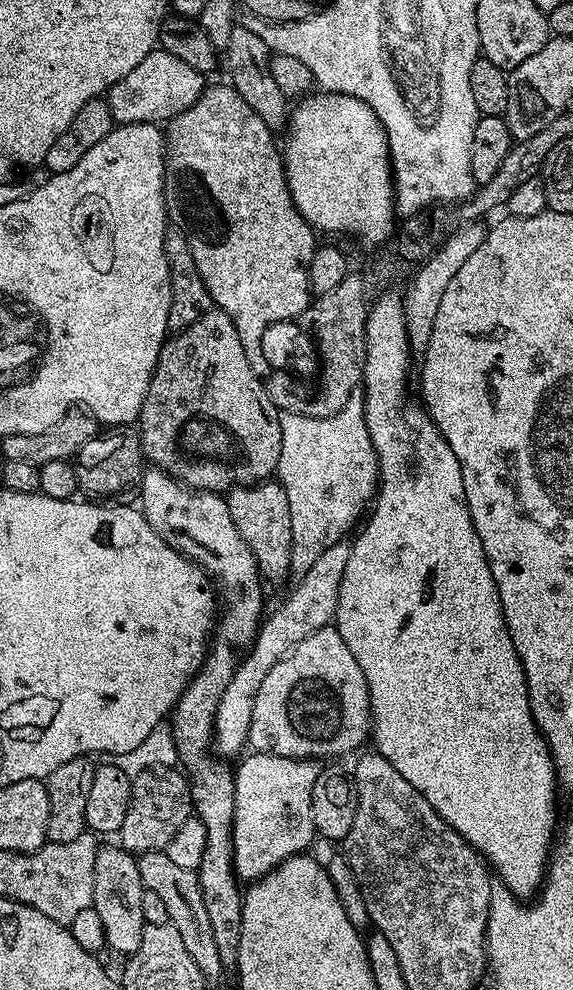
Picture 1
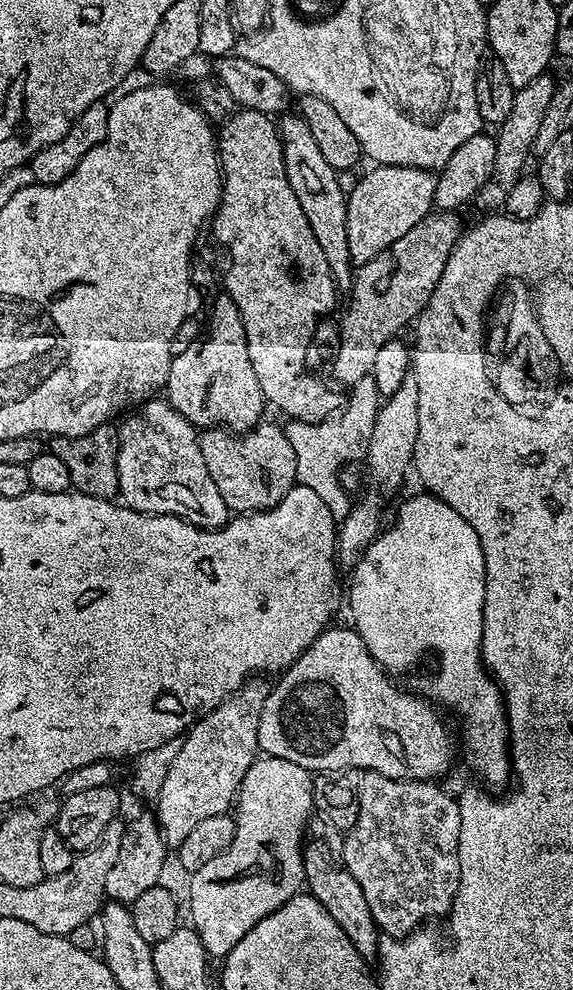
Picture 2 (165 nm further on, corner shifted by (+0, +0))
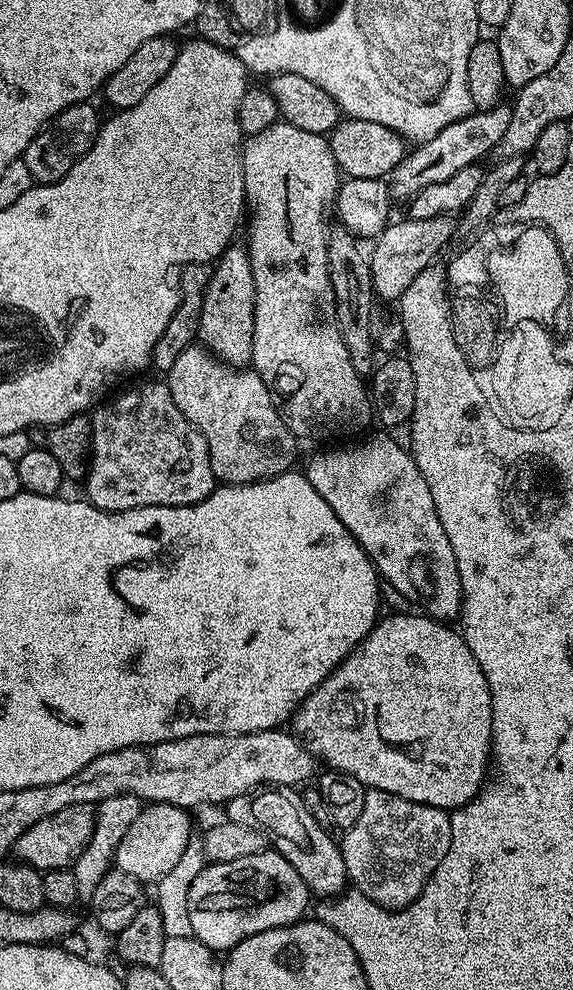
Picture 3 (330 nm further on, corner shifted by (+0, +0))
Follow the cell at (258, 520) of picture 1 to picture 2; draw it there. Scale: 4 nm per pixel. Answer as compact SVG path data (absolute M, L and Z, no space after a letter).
M261 422L243 434L233 434L222 428L205 428L199 433L202 458L206 458L206 470L210 470L210 478L214 478L214 486L218 486L218 494L222 494L222 502L226 502L229 513L264 512L267 508L278 506L278 502L282 502L282 498L286 498L288 491L297 483L294 446L290 446L290 438L286 438L279 423L268 423Z

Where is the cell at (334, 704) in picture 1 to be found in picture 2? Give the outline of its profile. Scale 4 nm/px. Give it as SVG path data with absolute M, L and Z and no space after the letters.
M329 626L324 629L323 634L316 639L307 650L291 664L290 667L283 669L279 673L277 684L273 683L268 689L268 697L266 698L266 706L262 706L262 718L258 722L258 749L265 756L273 756L274 758L286 758L286 762L294 762L294 766L302 766L308 769L309 773L329 772L330 770L338 770L346 772L349 770L367 770L377 772L378 774L386 774L388 778L395 780L431 780L439 781L439 776L444 776L448 772L448 767L452 764L456 752L458 756L458 744L454 739L454 732L448 729L448 724L439 716L435 703L429 702L423 695L411 696L408 692L403 692L398 685L395 684L393 677L385 672L377 660L372 657L370 650L366 650L366 642L362 642L362 638L351 626L345 628L336 628L337 626Z

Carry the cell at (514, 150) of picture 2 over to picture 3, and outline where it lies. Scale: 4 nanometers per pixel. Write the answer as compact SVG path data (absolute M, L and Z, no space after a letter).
M439 216L429 220L414 220L403 218L395 224L389 223L382 233L375 237L372 257L367 257L369 274L372 277L372 290L377 301L399 301L400 296L422 274L428 264L437 259L441 249L447 249L454 237L451 219Z

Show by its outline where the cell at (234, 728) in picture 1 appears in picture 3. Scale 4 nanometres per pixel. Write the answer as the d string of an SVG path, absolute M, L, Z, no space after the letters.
M149 803L139 814L136 821L130 826L130 830L126 830L126 834L122 834L122 840L118 842L114 864L119 871L127 876L132 876L135 880L141 882L159 882L160 879L169 872L174 866L174 862L178 862L178 858L182 854L182 850L190 842L188 836L188 820L185 809L178 808L174 804L158 804Z

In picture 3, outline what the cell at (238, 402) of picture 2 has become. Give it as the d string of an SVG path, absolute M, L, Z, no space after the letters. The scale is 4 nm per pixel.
M233 242L211 265L198 333L203 347L233 366L247 365L252 358L255 293L254 270L250 266L247 247L243 243Z

